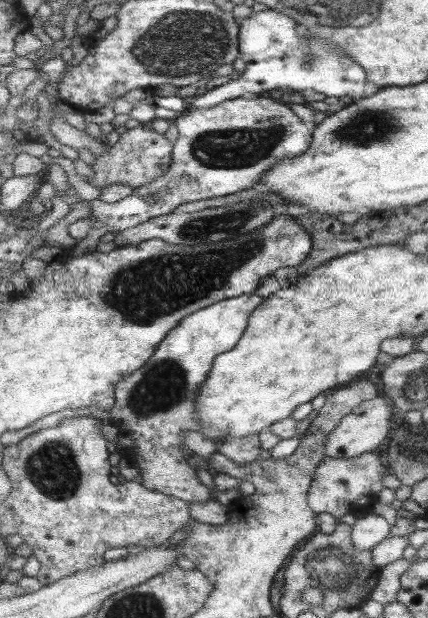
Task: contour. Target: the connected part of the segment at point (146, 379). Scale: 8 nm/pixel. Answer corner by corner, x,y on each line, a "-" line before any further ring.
247,294
199,310
172,329
147,365
126,376
117,386
117,403
112,421
135,440
134,450
140,466
138,480
153,491
175,496
191,503
217,499
217,492
200,478
198,470
183,455
183,431
201,432
198,420
198,391
205,385
215,360
237,348
250,328
252,315
266,298

